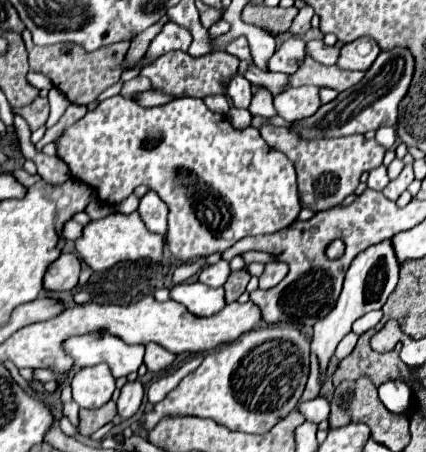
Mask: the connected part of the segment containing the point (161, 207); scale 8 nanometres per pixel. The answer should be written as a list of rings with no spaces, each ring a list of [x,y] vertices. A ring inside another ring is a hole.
[[[149,192],[147,196],[141,198],[139,214],[151,232],[157,234],[167,232],[167,204],[155,192]]]

